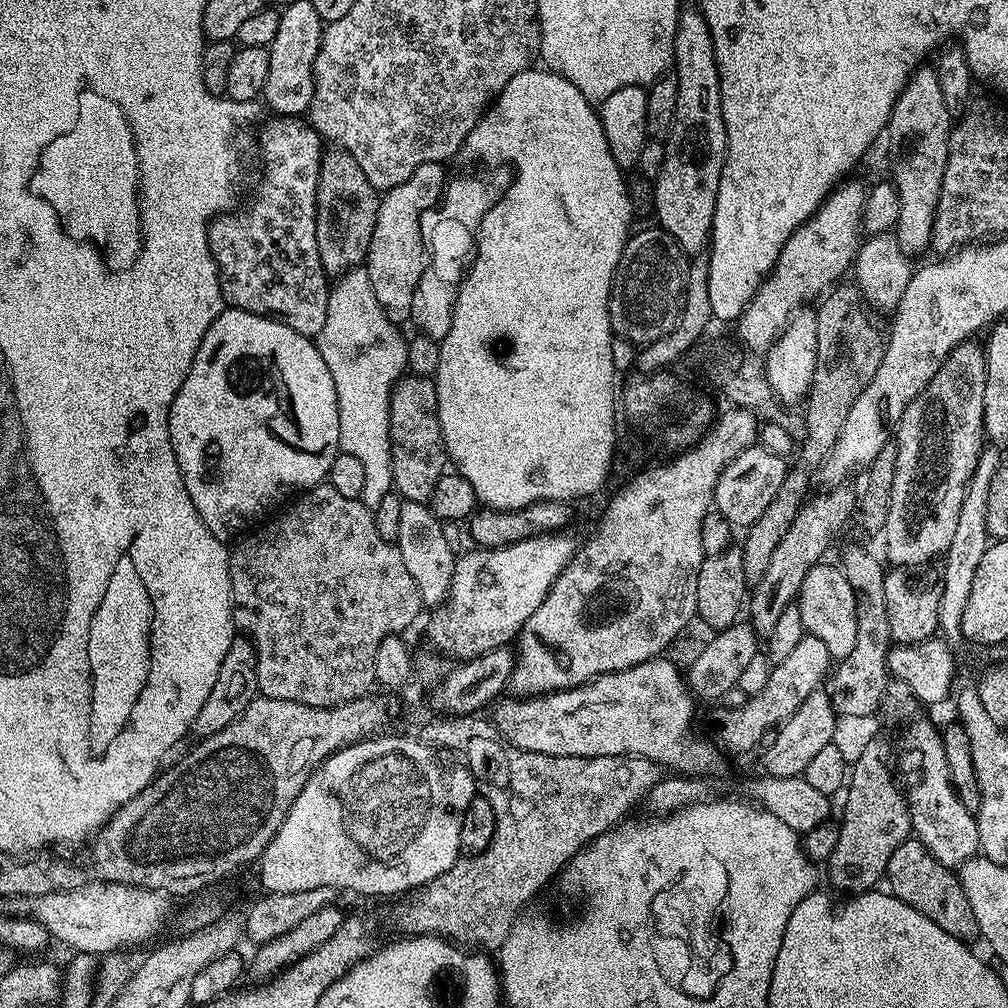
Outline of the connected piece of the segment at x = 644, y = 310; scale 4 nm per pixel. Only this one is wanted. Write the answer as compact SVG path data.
M659 226L629 235L628 245L622 250L622 258L612 276L608 299L613 333L639 346L650 345L670 334L682 314L689 263L678 242Z

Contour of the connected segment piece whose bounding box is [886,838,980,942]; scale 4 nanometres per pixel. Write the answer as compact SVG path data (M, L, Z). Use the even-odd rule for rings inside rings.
M915 838L904 840L902 846L898 846L894 854L890 854L886 884L893 896L906 902L906 906L914 906L914 910L930 918L934 926L942 926L946 934L965 942L972 942L972 939L980 936L974 909L966 898L966 890L959 875L942 862L938 862L938 858L934 858L934 854L930 854L930 850L926 850L926 846L919 840Z

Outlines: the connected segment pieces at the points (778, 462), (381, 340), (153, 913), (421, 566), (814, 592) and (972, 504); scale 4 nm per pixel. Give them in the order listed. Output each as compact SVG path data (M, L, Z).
M753 446L742 450L722 470L712 495L715 511L720 512L732 523L733 529L747 530L758 518L762 510L774 502L778 486L782 486L786 471L785 457L772 453L763 446Z
M367 267L351 268L331 285L326 306L326 326L314 337L316 349L322 354L322 362L334 378L334 390L338 394L338 434L339 448L346 454L354 454L362 462L362 475L366 482L362 485L360 499L370 510L376 507L393 491L392 447L390 446L390 398L392 387L405 375L408 366L408 340L399 332L397 325L378 306L374 298L374 286L370 286Z
M89 879L88 883L65 892L41 896L10 896L3 901L5 916L33 916L46 926L53 941L61 940L73 953L115 953L127 944L136 944L152 936L168 920L172 908L163 892L139 888L133 884Z
M404 500L401 505L400 513L396 516L394 543L400 549L402 562L406 562L406 570L410 570L414 582L418 582L418 594L424 605L439 606L448 597L457 553L450 550L445 541L442 521L428 509L427 504Z
M821 562L810 568L803 578L796 603L805 633L821 639L833 659L841 660L846 658L856 645L857 598L845 571L828 563Z
M992 446L981 452L974 474L964 494L962 508L958 510L958 527L954 529L954 539L942 557L942 602L938 602L938 629L943 639L956 642L961 639L962 613L966 610L966 598L970 596L970 586L974 584L974 574L978 572L978 562L986 554L990 537L986 530L986 494L990 490L990 478L1002 467L1002 460Z

